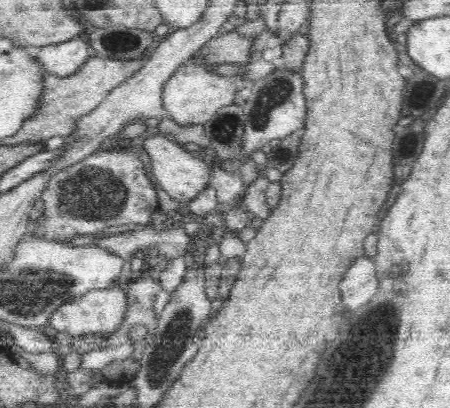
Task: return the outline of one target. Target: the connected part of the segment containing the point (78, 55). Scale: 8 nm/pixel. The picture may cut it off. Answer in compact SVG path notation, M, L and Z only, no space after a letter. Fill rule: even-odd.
M83 35L36 49L45 71L60 77L74 74L93 55L89 41Z

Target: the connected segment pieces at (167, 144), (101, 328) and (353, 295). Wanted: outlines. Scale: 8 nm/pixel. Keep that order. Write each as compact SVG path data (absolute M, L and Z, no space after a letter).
M152 130L148 134L144 134L142 148L150 158L150 168L157 184L160 184L162 190L165 190L180 204L192 200L204 188L204 184L210 181L211 167L208 167L202 159L190 155L190 150L185 145L180 145L165 133Z
M113 285L106 289L94 289L77 294L59 306L48 320L47 331L64 332L72 335L93 337L93 335L112 334L121 324L127 308L124 291Z
M358 258L342 274L338 282L338 292L348 312L354 312L370 303L376 294L378 281L372 258Z

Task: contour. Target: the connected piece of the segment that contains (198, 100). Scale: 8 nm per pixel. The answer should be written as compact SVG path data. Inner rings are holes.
M236 29L223 34L217 33L208 38L188 60L184 60L166 80L163 88L163 105L170 111L169 118L180 124L198 124L208 121L222 106L234 102L236 92L247 91L251 82L241 70L252 59L259 57L252 53L256 36L241 36ZM230 65L236 67L234 74L224 76L217 72L217 66Z

